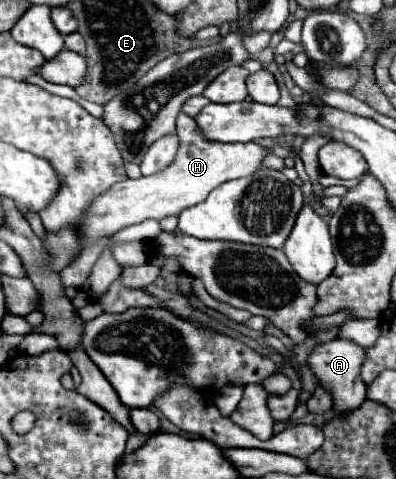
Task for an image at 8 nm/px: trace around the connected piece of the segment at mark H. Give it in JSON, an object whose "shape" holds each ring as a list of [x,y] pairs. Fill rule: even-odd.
{"shape":[[[184,113],[178,115],[176,131],[180,139],[180,149],[170,167],[150,177],[126,179],[122,183],[116,183],[108,193],[98,197],[96,203],[88,209],[88,215],[82,221],[82,229],[66,229],[58,233],[58,237],[48,233],[46,251],[50,253],[50,267],[54,271],[62,271],[64,267],[68,267],[88,243],[96,241],[102,235],[114,235],[116,231],[140,223],[144,219],[162,219],[168,215],[180,215],[182,209],[196,205],[198,201],[204,201],[206,195],[218,185],[232,179],[254,175],[264,167],[264,159],[270,155],[270,149],[258,143],[210,141],[208,137],[202,135],[196,121],[192,117],[186,117]]]}

